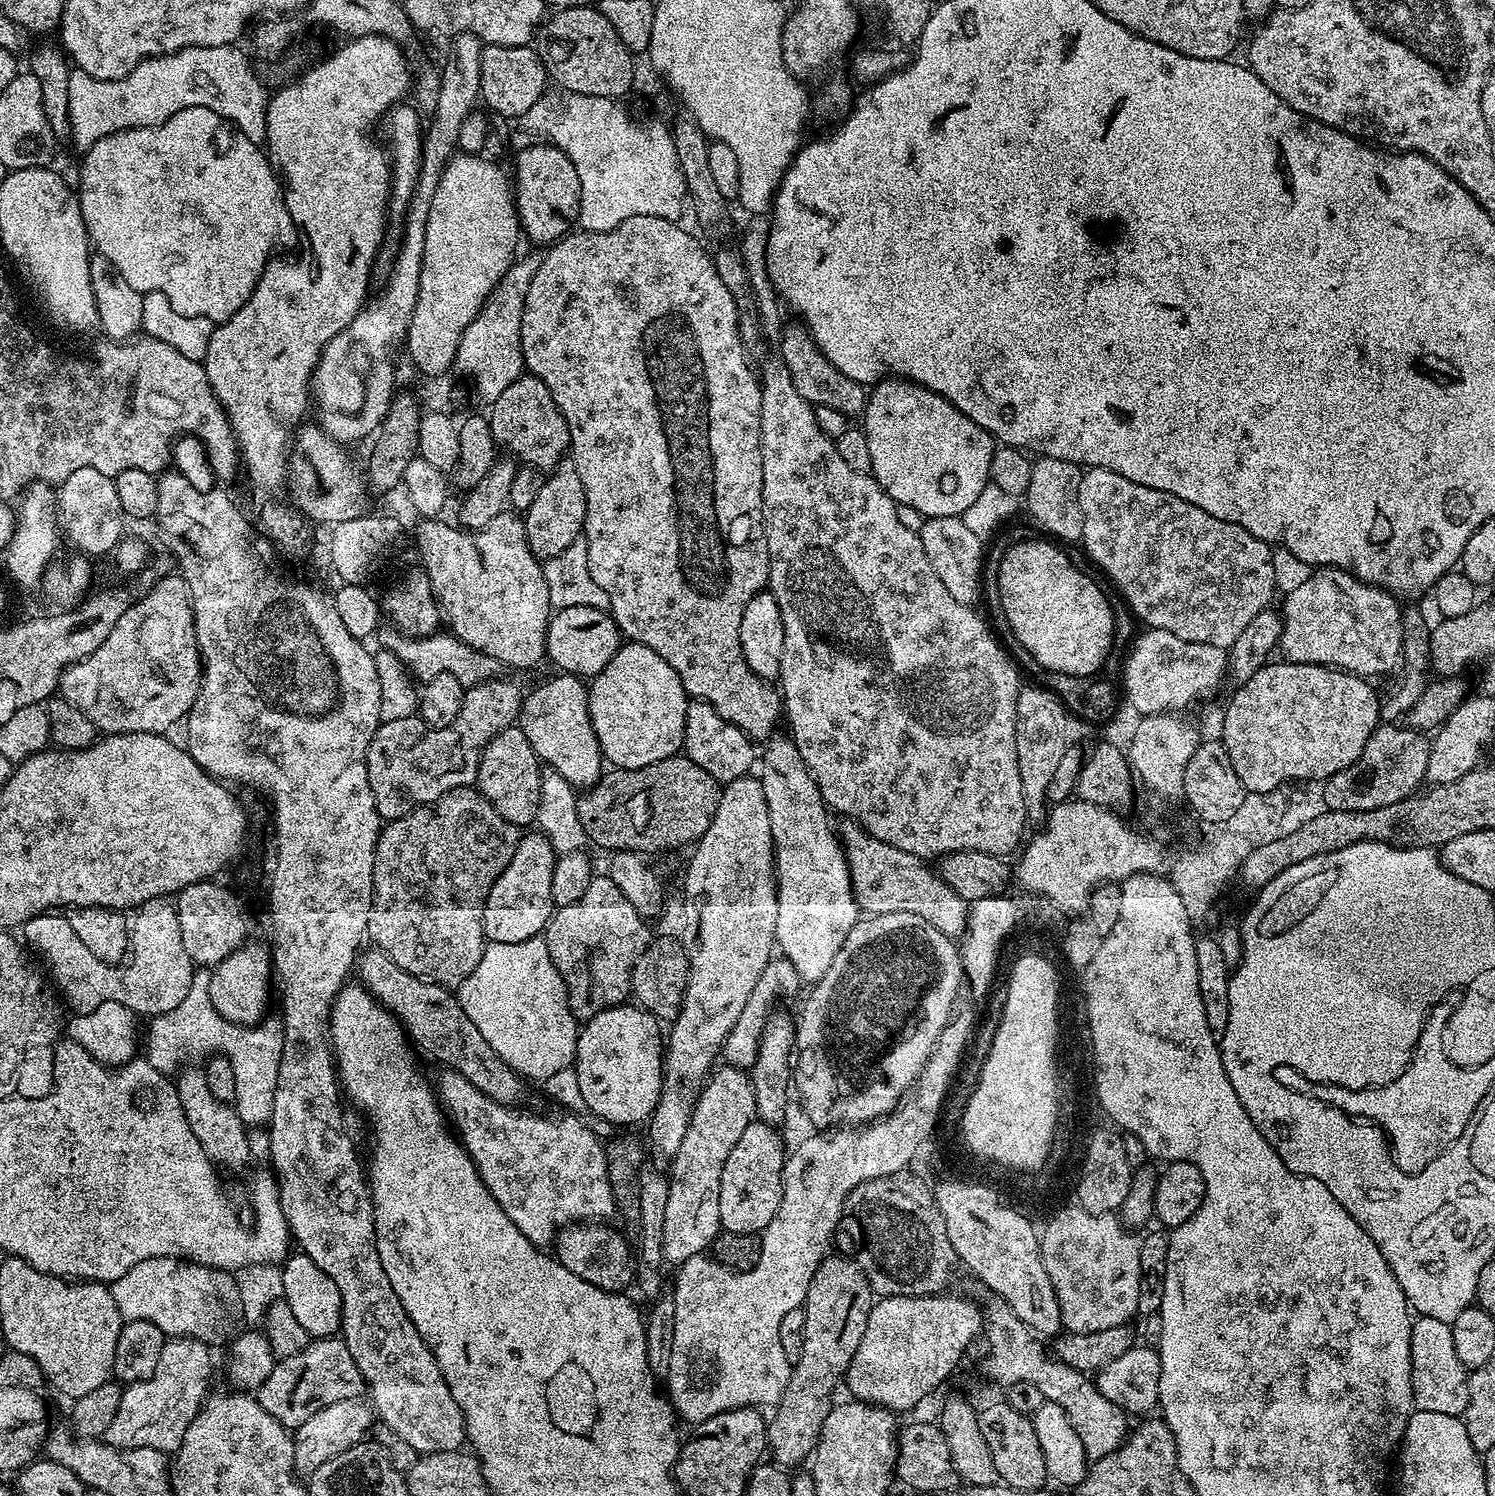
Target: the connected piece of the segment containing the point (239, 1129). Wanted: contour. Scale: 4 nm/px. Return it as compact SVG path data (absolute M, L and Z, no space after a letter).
M188 1066L175 1077L176 1093L182 1102L182 1110L186 1114L186 1122L190 1122L190 1130L194 1138L202 1146L209 1160L217 1169L228 1172L240 1172L252 1160L252 1148L248 1145L249 1129L242 1123L232 1104L218 1102L206 1083L203 1067Z

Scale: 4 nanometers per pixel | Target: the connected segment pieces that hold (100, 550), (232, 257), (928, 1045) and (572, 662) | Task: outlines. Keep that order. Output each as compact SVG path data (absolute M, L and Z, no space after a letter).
M93 468L74 470L58 486L58 523L63 535L76 547L77 553L85 557L104 556L115 553L120 541L125 539L126 517L118 498L118 490L113 477L101 474Z
M190 106L186 110L178 110L178 114L166 118L166 122L153 128L123 128L121 132L94 142L94 146L87 148L83 156L78 199L91 247L99 255L110 258L118 274L122 274L122 278L126 278L126 282L130 282L134 290L166 294L170 306L174 306L178 314L186 314L190 318L206 318L213 322L230 318L238 310L242 310L254 286L258 286L262 270L268 265L268 261L279 253L276 251L298 244L297 226L290 218L290 210L286 210L286 202L280 191L280 179L276 177L265 149L250 142L250 138L246 138L246 134L242 134L239 128L229 124L206 106Z
M895 912L894 914L878 914L877 916L865 915L856 921L856 925L850 930L850 934L846 934L846 942L842 942L842 950L838 950L838 958L834 958L834 963L830 966L830 970L826 970L826 974L822 974L822 978L814 985L811 985L808 997L804 1000L804 1009L801 1010L800 1016L796 1020L796 1048L798 1051L794 1056L794 1088L800 1091L800 1100L804 1103L803 1111L810 1117L817 1126L863 1126L871 1121L880 1120L884 1116L888 1116L894 1109L900 1105L901 1100L912 1091L916 1084L916 1079L922 1074L922 1070L926 1066L926 1062L930 1058L930 1054L934 1050L934 1046L938 1042L938 1038L942 1034L942 1030L948 1025L948 1021L954 1015L954 1009L957 1007L956 995L960 992L960 987L965 987L964 967L960 961L960 952L958 944L953 937L942 934L942 930L934 930L934 926L930 926L930 922L922 922L922 918L918 918L914 914L906 914L905 912Z
M570 606L557 609L549 617L545 655L561 673L588 680L614 658L621 643L622 633L611 612L593 606Z

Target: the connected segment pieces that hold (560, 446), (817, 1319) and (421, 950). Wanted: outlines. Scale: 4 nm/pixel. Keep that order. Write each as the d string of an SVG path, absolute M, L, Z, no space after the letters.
M521 374L498 398L491 401L492 413L487 413L493 438L509 457L515 458L521 465L551 470L559 460L565 459L570 448L570 430L566 418L558 410L546 382L531 374Z
M825 1255L814 1278L810 1278L810 1290L806 1290L802 1305L806 1318L802 1354L792 1366L790 1382L786 1382L786 1390L775 1405L776 1413L768 1420L768 1452L781 1466L800 1464L813 1455L823 1423L834 1405L832 1391L839 1384L841 1387L847 1377L874 1303L872 1287L859 1263L832 1255Z
M475 787L455 788L442 798L418 806L413 812L389 820L380 829L374 854L372 905L367 939L402 970L423 980L455 989L484 957L484 903L490 886L510 866L522 832L506 822Z

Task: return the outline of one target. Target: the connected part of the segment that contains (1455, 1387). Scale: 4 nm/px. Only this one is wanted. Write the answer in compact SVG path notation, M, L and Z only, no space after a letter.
M1416 1316L1410 1334L1410 1362L1412 1363L1412 1402L1421 1412L1435 1411L1463 1417L1469 1404L1470 1374L1454 1350L1454 1334L1449 1321Z

